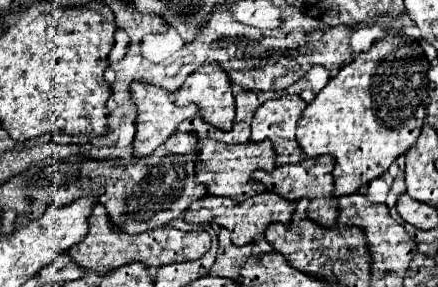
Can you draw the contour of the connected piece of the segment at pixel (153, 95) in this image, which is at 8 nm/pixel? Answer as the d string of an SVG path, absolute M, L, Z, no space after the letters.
M131 83L131 99L137 105L137 119L135 119L135 141L133 141L133 157L147 157L151 155L161 143L165 143L179 127L181 121L193 117L197 113L195 105L189 107L177 107L171 101L171 93L149 83Z

